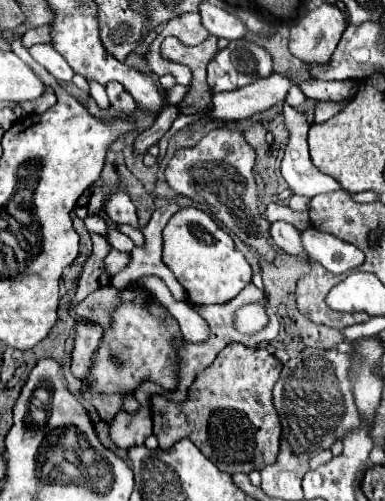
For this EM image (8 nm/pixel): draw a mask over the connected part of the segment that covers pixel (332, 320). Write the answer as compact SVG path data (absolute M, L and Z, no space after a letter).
M309 261L309 273L305 273L297 281L297 289L295 289L295 301L297 301L299 313L303 313L305 317L309 317L315 323L335 327L335 329L349 325L347 313L335 311L325 303L327 293L337 283L341 283L349 273L351 271L335 275L335 273L327 271L323 265L319 265L317 261Z

